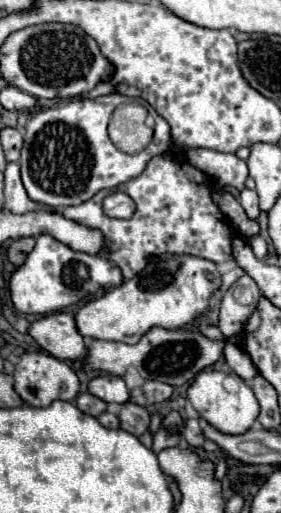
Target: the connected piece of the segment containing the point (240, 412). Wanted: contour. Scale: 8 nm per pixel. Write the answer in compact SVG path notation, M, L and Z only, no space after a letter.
M211 368L199 372L199 376L195 376L191 386L187 388L187 400L219 432L223 432L223 434L243 434L257 420L257 416L259 416L259 402L257 402L253 390L237 376L235 376L235 382L239 382L239 388L237 390L227 390L225 388L225 378L227 376L229 374L217 372L217 370L211 370Z

